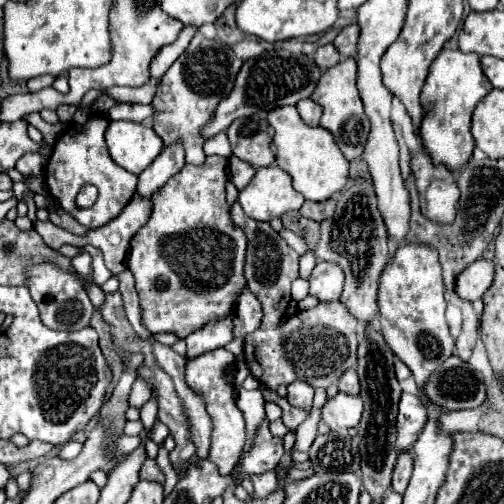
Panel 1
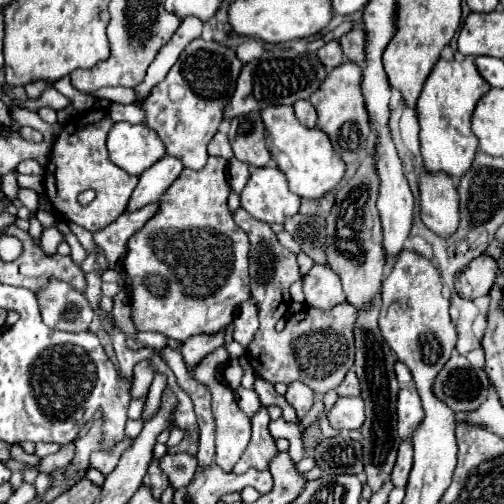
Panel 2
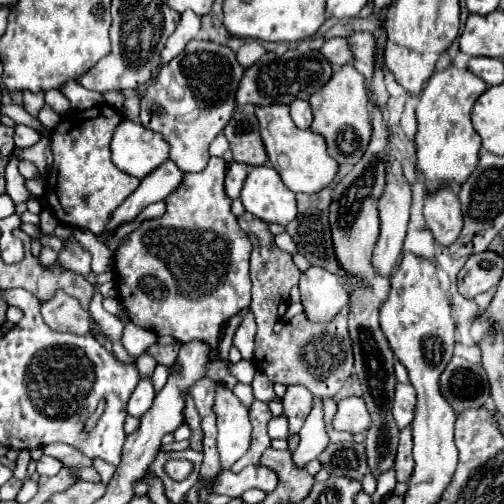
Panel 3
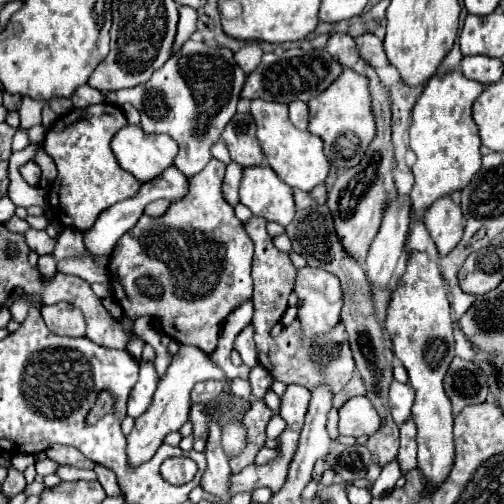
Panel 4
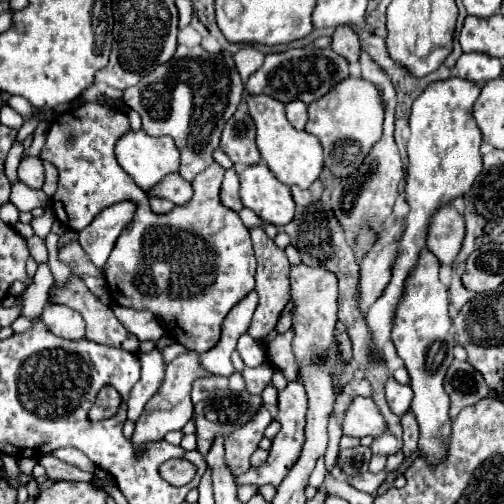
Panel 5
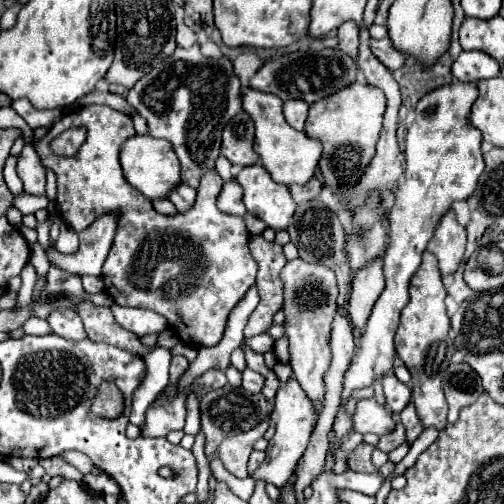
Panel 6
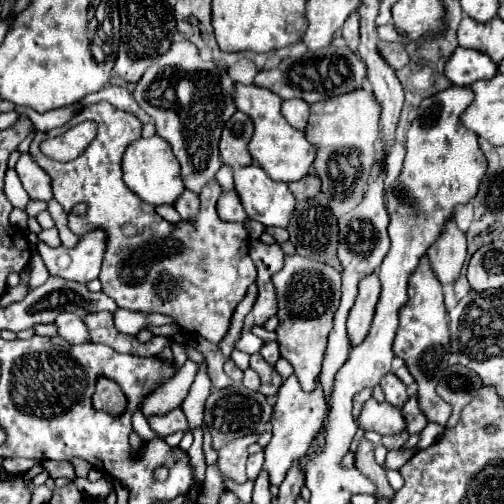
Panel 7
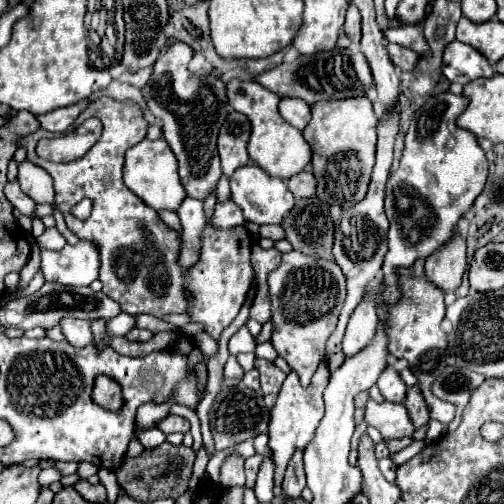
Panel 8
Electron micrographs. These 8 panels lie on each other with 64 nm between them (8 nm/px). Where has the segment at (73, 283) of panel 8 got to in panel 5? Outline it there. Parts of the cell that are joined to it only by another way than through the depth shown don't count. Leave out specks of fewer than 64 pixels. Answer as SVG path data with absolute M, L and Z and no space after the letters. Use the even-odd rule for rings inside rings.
M120 202L104 208L90 226L80 232L80 246L96 268L102 268L108 260L116 238L134 216L134 204ZM47 208L44 215L42 215L42 218L34 218L34 220L32 220L32 228L34 228L36 236L46 238L46 236L50 233L55 220L56 217L52 208Z

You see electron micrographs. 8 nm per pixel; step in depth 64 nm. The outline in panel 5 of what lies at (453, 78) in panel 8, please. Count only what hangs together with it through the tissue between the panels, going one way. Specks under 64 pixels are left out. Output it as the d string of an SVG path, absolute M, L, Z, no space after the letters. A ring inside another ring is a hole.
M470 52L470 54L462 54L458 58L456 72L464 80L470 80L470 82L476 82L476 84L484 84L486 80L494 80L494 78L500 76L502 64L500 64L500 60L496 60L492 56Z

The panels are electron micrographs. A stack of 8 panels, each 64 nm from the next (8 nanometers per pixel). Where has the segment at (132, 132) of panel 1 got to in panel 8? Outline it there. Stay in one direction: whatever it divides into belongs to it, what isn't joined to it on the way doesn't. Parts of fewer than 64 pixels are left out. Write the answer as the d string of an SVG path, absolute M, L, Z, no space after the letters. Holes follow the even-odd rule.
M160 138L160 140L142 140L140 144L132 146L126 152L126 164L124 164L124 184L136 194L140 196L150 208L154 208L156 212L160 210L172 210L176 212L186 196L184 186L180 184L178 178L178 162L176 156L172 154L172 150L168 148L168 144Z

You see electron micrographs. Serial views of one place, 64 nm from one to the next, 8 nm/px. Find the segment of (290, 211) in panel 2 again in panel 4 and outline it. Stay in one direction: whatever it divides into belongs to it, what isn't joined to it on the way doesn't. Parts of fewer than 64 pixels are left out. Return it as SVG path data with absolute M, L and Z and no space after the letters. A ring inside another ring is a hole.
M250 166L242 172L240 202L260 216L282 226L294 218L292 188L284 184L270 166Z

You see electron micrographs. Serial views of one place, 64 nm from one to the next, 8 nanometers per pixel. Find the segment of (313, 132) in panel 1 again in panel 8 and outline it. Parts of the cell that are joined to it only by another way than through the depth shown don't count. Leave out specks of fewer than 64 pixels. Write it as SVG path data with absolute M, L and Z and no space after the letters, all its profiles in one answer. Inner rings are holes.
M232 78L226 82L226 96L228 96L228 104L250 120L252 132L250 132L250 140L248 140L248 154L254 164L258 164L270 176L276 176L282 180L288 180L290 176L304 170L304 166L310 162L310 146L302 138L302 132L296 130L294 126L290 126L280 116L280 112L278 112L280 98L276 94L272 94L258 82Z

